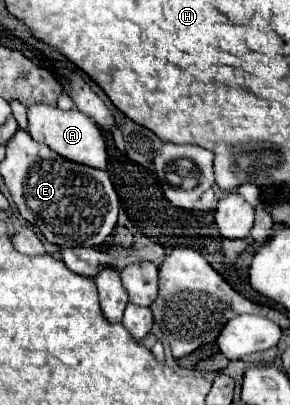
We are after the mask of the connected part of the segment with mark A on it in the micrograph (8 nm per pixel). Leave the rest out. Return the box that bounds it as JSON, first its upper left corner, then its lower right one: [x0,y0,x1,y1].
[27,102,107,168]

